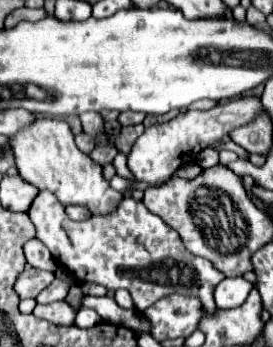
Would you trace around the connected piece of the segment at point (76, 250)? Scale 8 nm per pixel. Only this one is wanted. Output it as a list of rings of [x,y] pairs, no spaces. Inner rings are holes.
[[[40,191],[38,197],[32,201],[28,215],[36,227],[36,237],[50,249],[52,257],[62,267],[72,269],[78,279],[92,281],[104,285],[106,289],[126,289],[130,291],[136,309],[144,311],[152,303],[156,303],[164,295],[182,293],[182,295],[196,295],[208,311],[216,309],[214,303],[214,287],[224,279],[222,271],[216,271],[208,259],[198,259],[196,255],[188,253],[180,235],[172,231],[158,215],[150,213],[142,201],[124,199],[116,213],[112,215],[98,215],[90,217],[88,221],[72,221],[64,205],[50,193]],[[128,245],[128,249],[126,249]],[[132,247],[132,249],[130,249]],[[164,261],[184,263],[194,269],[194,281],[190,285],[180,283],[160,283],[160,281],[144,281],[144,273],[154,273]]]

